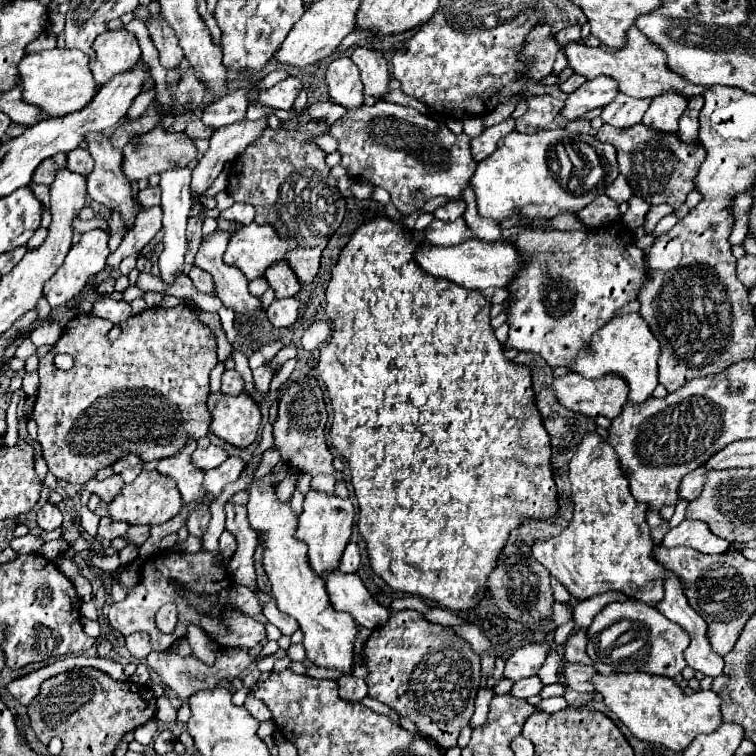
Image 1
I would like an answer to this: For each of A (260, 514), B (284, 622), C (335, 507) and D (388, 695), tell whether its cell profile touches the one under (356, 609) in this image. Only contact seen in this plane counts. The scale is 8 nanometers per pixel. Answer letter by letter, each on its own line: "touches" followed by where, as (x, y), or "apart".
A: touches (335, 608)
B: apart
C: touches (330, 571)
D: touches (384, 623)

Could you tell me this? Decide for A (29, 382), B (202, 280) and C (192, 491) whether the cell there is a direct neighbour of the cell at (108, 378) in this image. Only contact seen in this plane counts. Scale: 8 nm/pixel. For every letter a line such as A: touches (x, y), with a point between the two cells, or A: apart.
A: touches (38, 383)
B: apart
C: touches (180, 449)

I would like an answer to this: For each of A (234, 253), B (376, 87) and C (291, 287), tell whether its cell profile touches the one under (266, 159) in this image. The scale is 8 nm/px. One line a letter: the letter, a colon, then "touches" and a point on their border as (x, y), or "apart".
A: touches (276, 234)
B: apart
C: touches (294, 272)

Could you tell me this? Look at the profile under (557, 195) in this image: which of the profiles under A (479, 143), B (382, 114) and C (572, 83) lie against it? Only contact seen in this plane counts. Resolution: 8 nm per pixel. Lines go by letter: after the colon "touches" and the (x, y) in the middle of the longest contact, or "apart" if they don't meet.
A: touches (496, 145)
B: touches (473, 174)
C: apart

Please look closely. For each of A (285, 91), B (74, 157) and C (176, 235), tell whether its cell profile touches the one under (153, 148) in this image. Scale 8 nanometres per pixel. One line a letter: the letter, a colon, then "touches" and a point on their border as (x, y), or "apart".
A: apart
B: apart
C: touches (172, 168)

